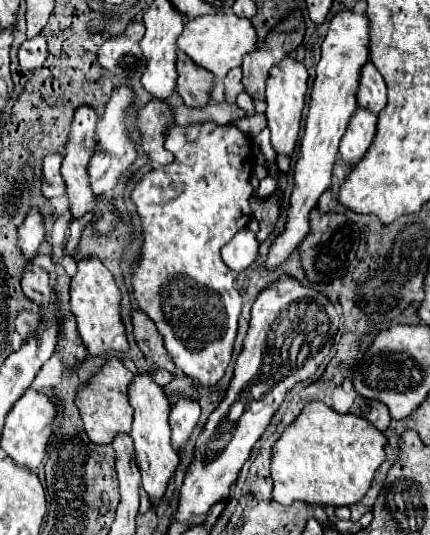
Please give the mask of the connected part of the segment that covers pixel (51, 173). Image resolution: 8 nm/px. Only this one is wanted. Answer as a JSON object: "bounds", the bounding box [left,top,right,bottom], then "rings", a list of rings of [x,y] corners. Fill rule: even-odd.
{"bounds":[42,155,66,199],"rings":[[[46,155],[44,157],[44,181],[42,181],[42,193],[52,199],[66,193],[66,183],[60,175],[62,167],[62,155]]]}

